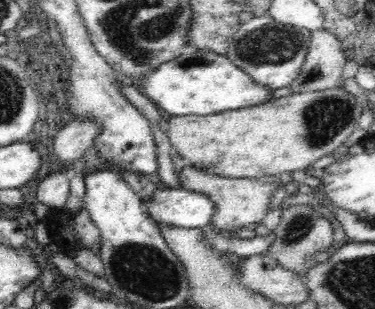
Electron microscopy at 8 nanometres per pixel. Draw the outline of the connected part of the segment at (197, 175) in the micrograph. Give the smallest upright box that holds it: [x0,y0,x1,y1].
[178,164,275,233]

